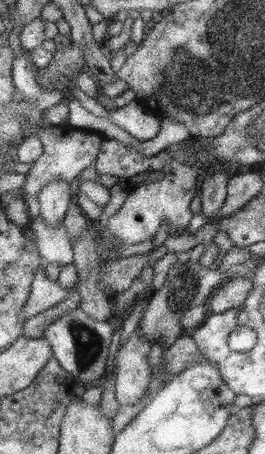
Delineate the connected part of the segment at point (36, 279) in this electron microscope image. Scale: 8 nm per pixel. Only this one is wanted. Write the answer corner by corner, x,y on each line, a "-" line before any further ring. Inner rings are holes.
39,257
39,266
34,271
34,276
30,283
30,295
20,314
24,321
29,317
41,314
53,305
63,302
63,299
68,295
68,291
71,290
61,287
57,282
45,276
43,268
47,264
45,259

